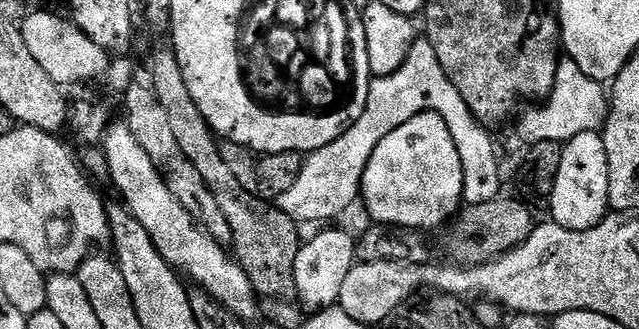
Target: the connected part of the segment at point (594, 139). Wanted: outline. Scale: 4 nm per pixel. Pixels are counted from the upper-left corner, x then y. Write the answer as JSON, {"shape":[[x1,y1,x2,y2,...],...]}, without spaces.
{"shape":[[581,133,563,144,561,164,549,199,551,220,569,231,587,231,609,212,609,169,602,135]]}

